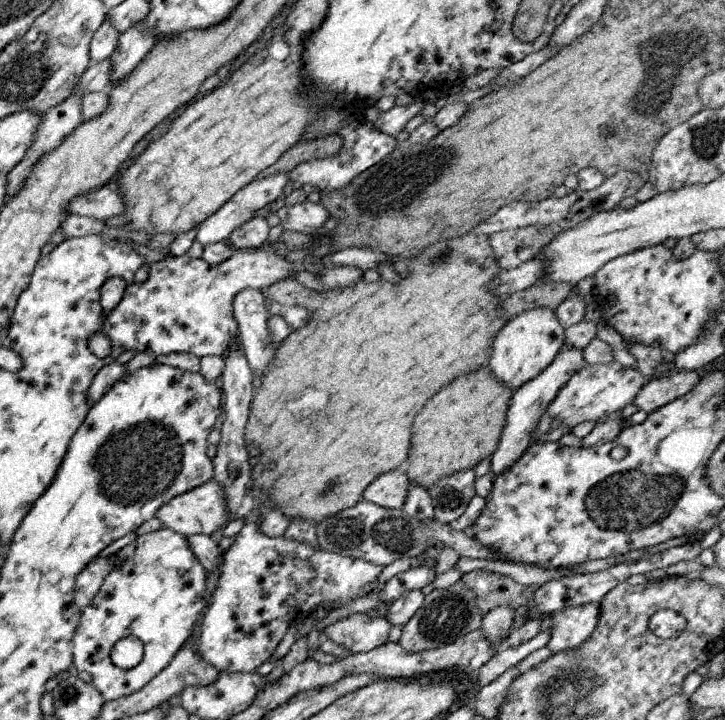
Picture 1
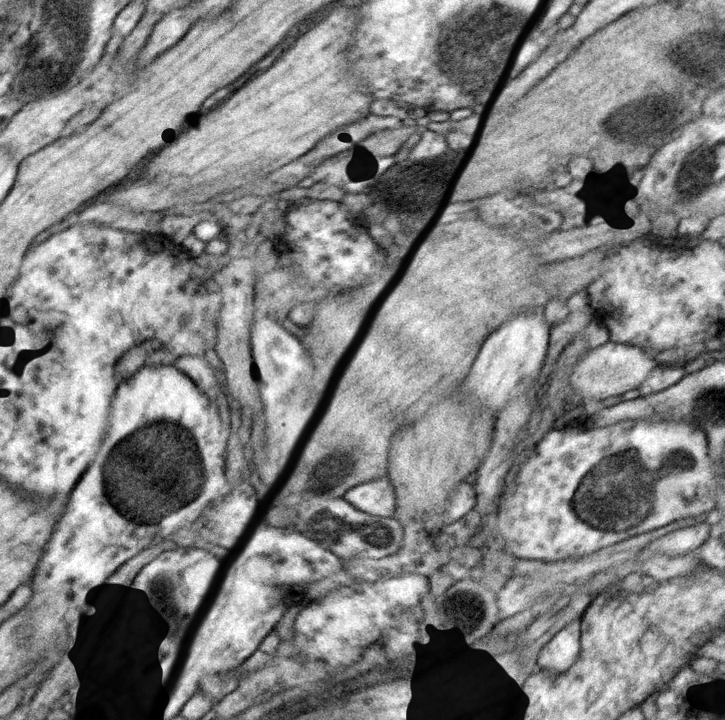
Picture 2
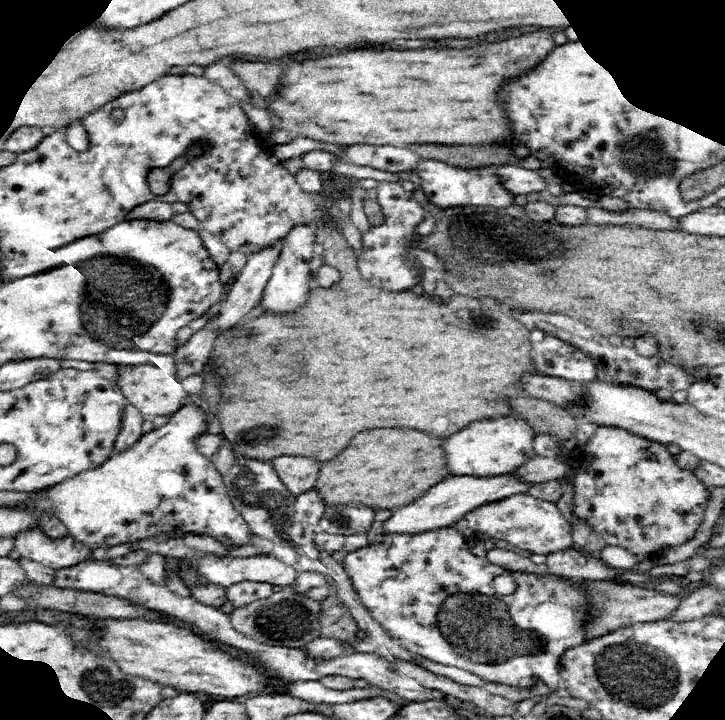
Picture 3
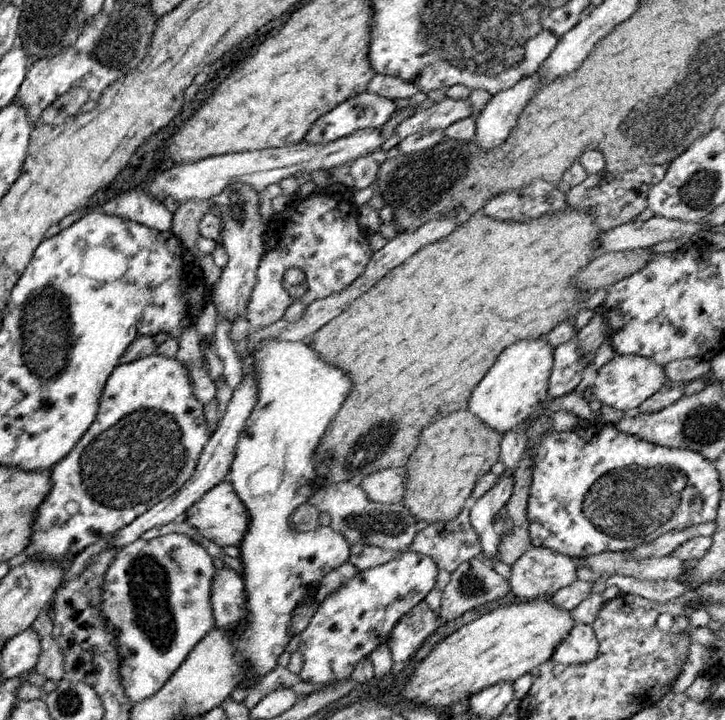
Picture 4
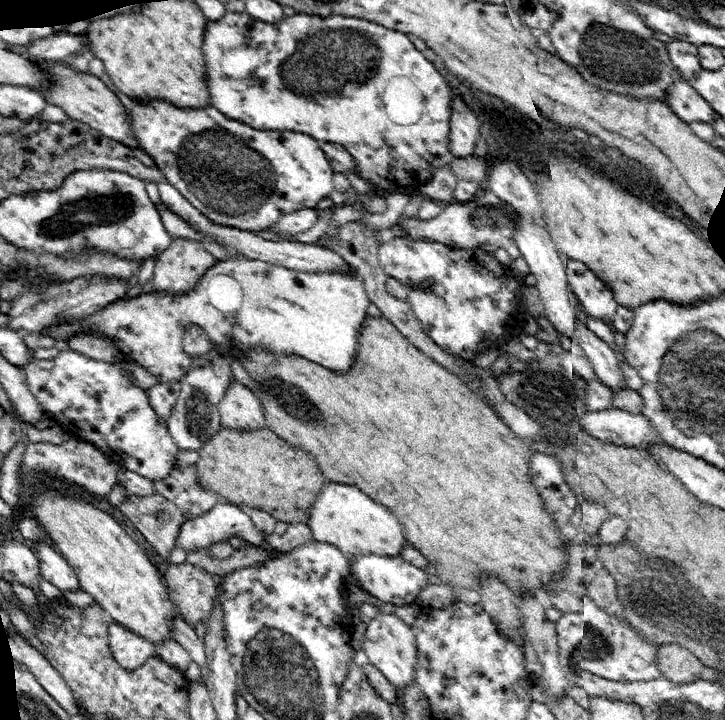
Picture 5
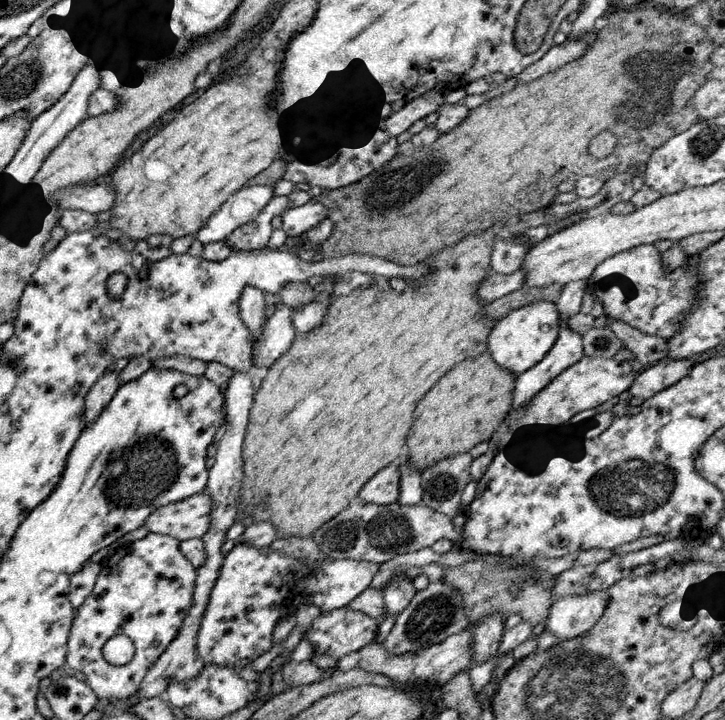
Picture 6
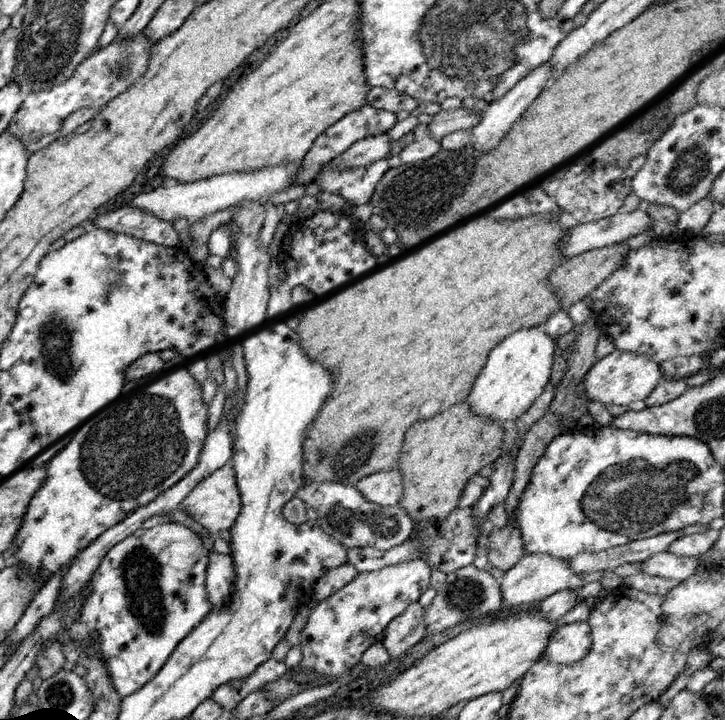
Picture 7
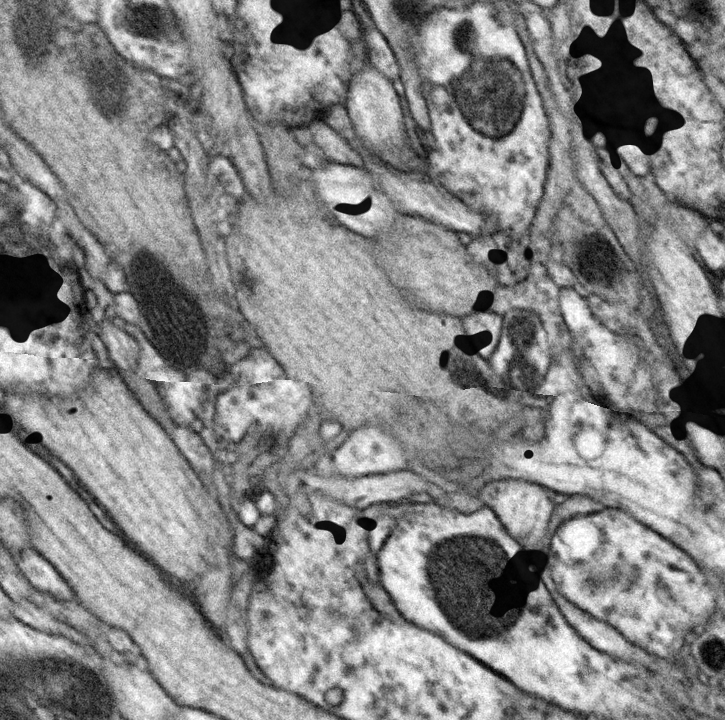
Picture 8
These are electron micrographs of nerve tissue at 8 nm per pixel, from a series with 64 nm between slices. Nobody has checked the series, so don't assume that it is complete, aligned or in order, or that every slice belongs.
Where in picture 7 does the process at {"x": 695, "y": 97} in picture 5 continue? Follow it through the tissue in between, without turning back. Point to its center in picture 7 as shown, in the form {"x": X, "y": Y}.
{"x": 170, "y": 16}

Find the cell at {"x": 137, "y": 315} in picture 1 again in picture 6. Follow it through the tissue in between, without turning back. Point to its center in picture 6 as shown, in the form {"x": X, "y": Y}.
{"x": 66, "y": 332}

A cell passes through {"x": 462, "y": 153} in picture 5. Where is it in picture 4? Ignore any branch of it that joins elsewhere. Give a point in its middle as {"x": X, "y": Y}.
{"x": 135, "y": 206}

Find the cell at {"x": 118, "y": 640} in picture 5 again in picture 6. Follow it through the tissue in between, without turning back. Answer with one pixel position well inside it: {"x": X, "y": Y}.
{"x": 571, "y": 617}

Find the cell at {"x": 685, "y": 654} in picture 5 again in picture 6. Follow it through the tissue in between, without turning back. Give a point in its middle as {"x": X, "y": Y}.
{"x": 717, "y": 97}

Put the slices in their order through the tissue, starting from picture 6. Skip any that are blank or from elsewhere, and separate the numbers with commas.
6, 1, 3, 8, 2, 7, 4, 5

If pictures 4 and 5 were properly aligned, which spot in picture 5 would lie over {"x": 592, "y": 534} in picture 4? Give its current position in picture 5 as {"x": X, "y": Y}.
{"x": 240, "y": 638}

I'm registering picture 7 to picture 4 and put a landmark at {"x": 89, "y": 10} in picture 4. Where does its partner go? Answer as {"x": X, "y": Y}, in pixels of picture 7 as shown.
{"x": 91, "y": 30}

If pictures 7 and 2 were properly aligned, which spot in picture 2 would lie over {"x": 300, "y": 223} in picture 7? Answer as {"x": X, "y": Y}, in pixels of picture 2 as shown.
{"x": 295, "y": 209}

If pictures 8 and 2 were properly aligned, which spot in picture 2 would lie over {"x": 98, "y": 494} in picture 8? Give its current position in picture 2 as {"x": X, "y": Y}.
{"x": 241, "y": 93}

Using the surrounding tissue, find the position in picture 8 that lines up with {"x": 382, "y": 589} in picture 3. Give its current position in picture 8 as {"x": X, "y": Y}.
{"x": 520, "y": 192}

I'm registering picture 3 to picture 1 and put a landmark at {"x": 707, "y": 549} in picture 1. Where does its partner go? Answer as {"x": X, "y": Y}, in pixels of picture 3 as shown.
{"x": 512, "y": 714}

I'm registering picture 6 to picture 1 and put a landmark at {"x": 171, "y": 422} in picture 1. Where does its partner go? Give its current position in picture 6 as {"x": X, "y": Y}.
{"x": 172, "y": 431}

